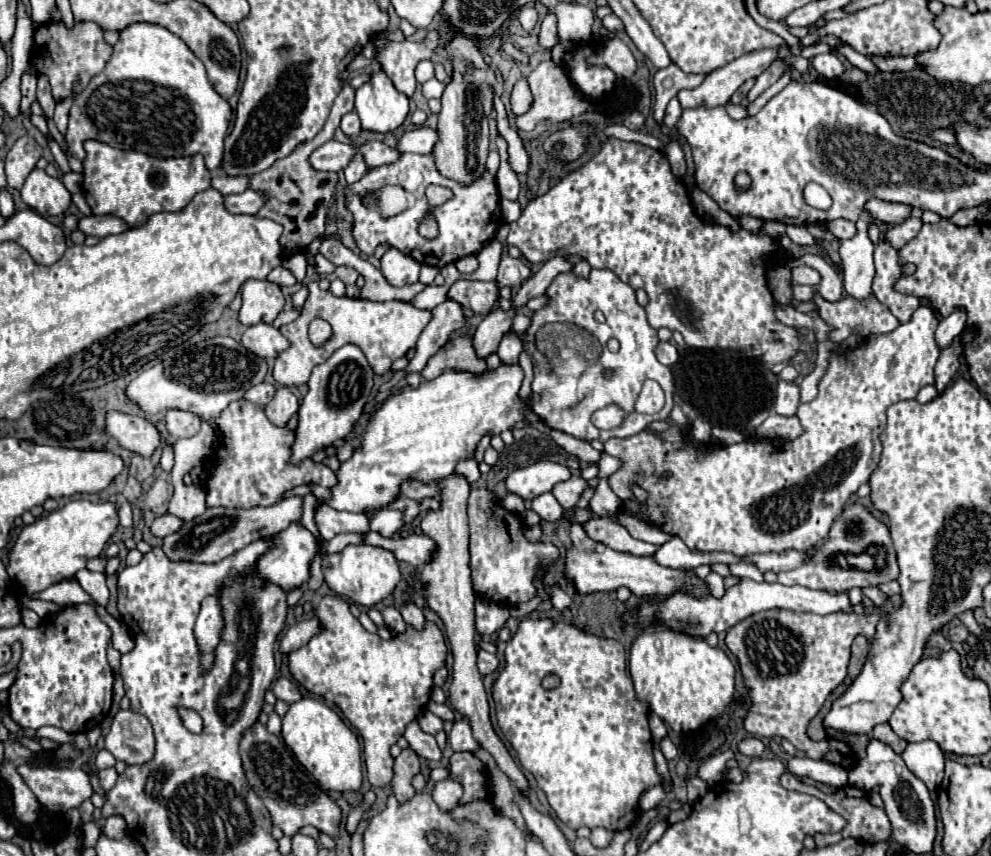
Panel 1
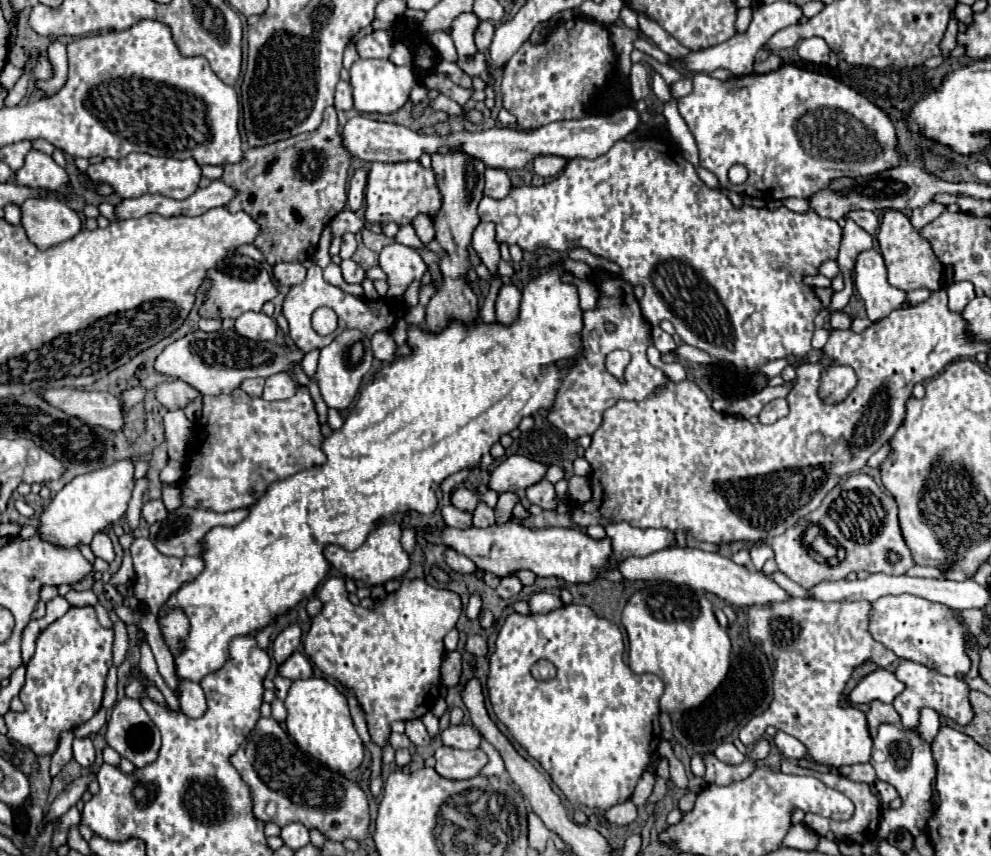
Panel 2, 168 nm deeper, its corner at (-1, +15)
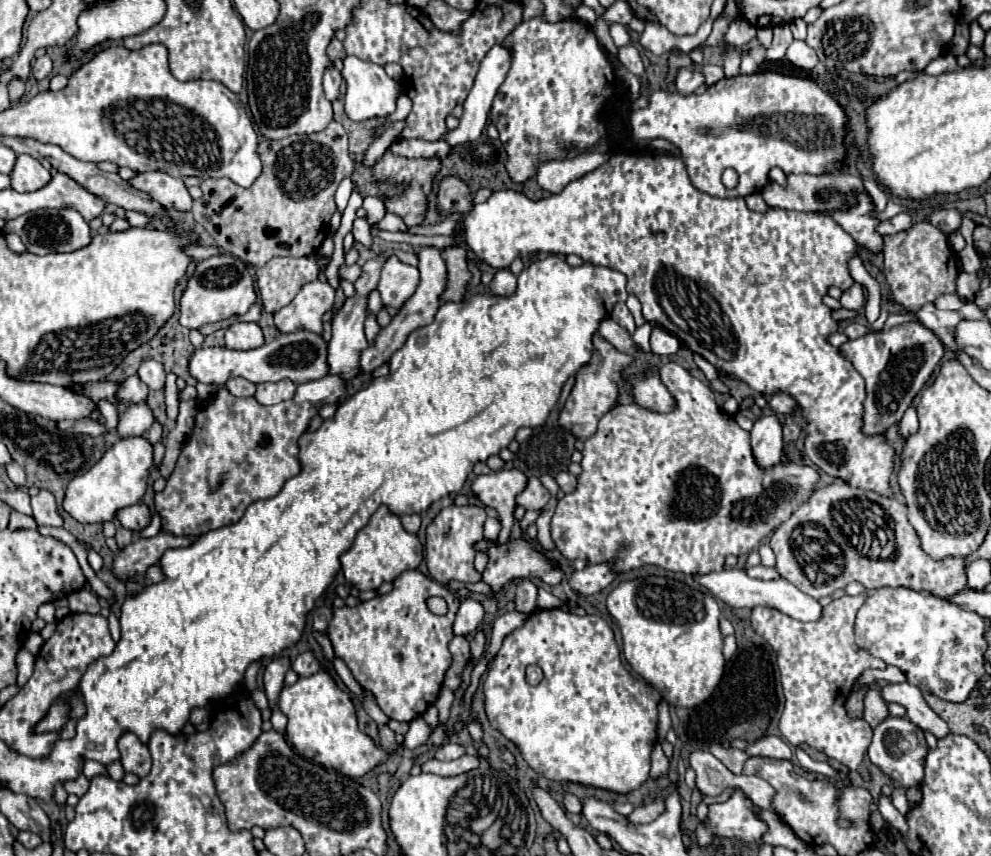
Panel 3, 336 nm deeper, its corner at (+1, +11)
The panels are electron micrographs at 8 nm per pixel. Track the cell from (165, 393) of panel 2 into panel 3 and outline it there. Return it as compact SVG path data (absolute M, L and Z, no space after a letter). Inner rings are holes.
M144 359L138 367L138 377L150 387L150 389L164 389L164 367L156 359Z

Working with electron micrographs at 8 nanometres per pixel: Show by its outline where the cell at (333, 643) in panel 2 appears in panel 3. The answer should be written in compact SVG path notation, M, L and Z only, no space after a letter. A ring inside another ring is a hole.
M418 569L398 575L392 585L390 593L376 595L352 609L332 609L334 617L328 627L328 637L334 653L344 659L362 689L376 695L382 711L390 719L410 723L434 705L438 697L446 669L450 667L448 643L454 637L452 623L460 599ZM434 595L448 603L448 613L442 617L430 613L426 607L426 599Z

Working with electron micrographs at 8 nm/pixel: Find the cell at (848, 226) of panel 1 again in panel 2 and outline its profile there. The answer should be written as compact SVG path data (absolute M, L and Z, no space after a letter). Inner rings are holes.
M858 209L858 211L848 213L848 219L856 221L856 225L860 225L860 227L862 227L864 231L868 231L868 233L874 233L874 231L878 229L878 215L872 213L872 211L862 211L862 209Z

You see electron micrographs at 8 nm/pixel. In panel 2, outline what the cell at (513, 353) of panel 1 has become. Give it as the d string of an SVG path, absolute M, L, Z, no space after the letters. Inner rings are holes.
M512 283L502 285L500 295L496 299L496 319L504 321L504 325L508 325L508 321L516 321L516 313L520 311L520 289Z

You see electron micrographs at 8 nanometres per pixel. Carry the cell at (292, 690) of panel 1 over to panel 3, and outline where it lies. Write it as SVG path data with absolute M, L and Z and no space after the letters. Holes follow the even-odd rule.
M306 651L296 657L296 661L292 663L292 669L300 677L308 677L308 675L314 675L316 671L320 671L320 661L316 659L316 655L312 651Z

